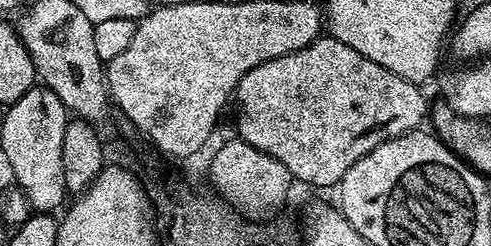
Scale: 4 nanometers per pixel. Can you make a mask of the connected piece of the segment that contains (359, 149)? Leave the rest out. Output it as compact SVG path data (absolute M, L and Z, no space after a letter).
M319 37L313 39L304 49L296 49L292 53L288 53L284 57L276 57L272 61L264 61L264 65L256 65L256 69L244 73L244 77L238 83L238 88L235 89L232 96L233 106L238 106L236 135L248 145L260 149L260 153L268 153L268 157L276 157L276 161L282 162L288 169L291 180L298 182L299 179L300 182L307 183L310 187L333 188L342 180L344 173L348 173L348 169L352 169L352 165L356 165L356 161L360 161L360 157L372 153L372 149L376 149L376 145L384 145L384 141L406 135L423 126L428 115L428 103L426 107L426 99L422 96L422 90L423 88L419 84L404 81L404 77L396 77L396 73L384 69L384 65L376 65L376 61L368 61L368 57L364 57L364 53L356 53L356 49L352 49L352 45L344 45L344 41L339 39Z

